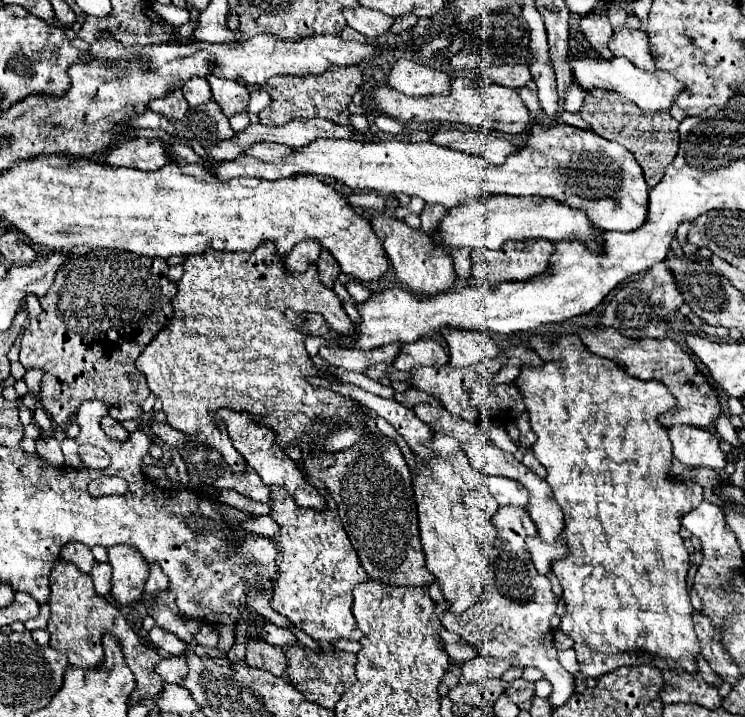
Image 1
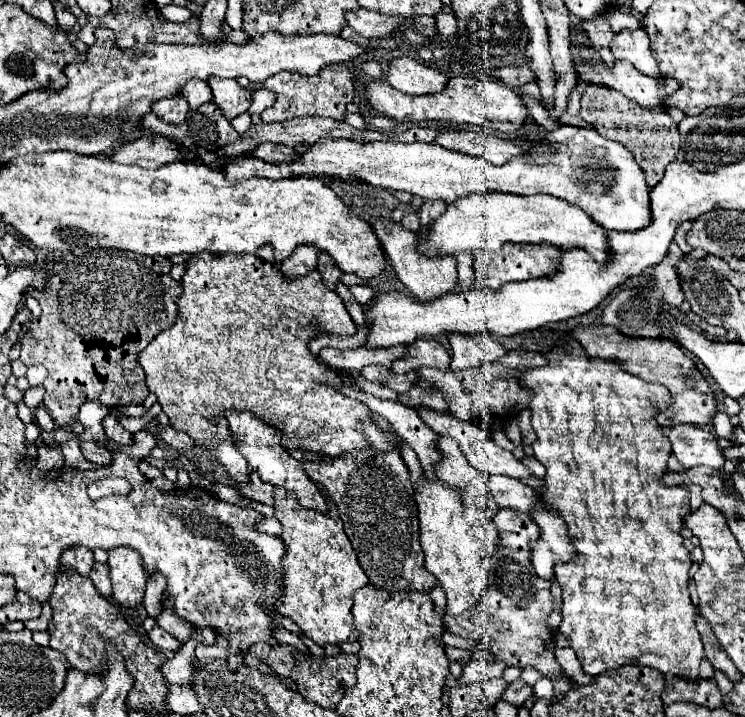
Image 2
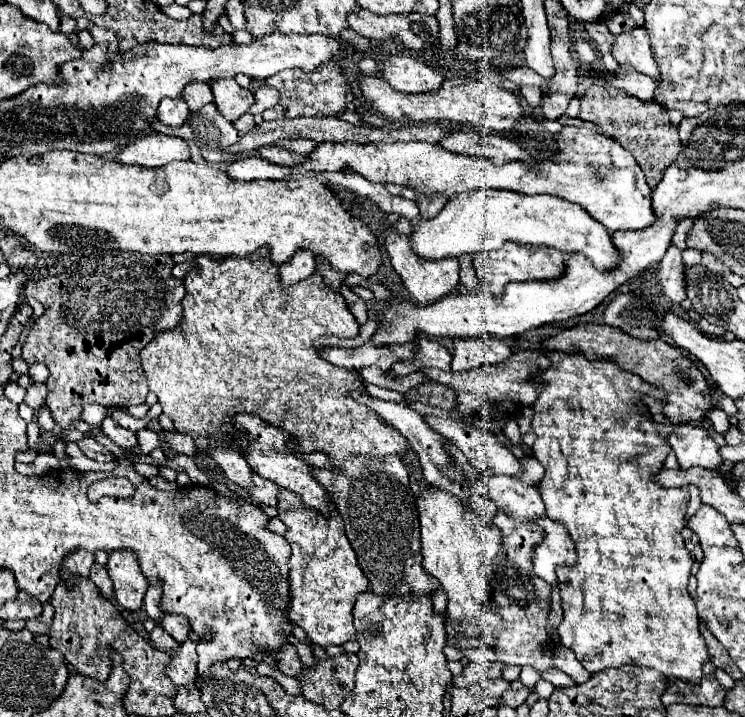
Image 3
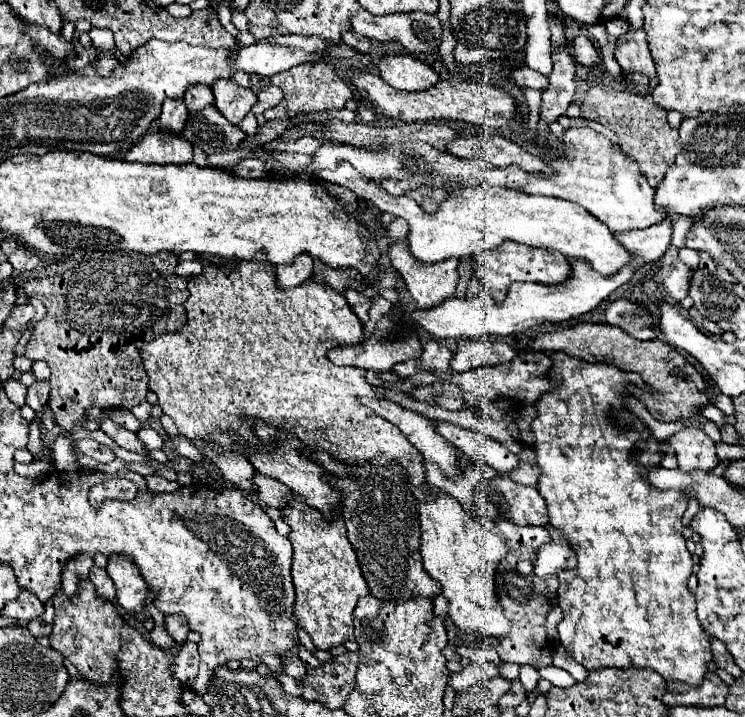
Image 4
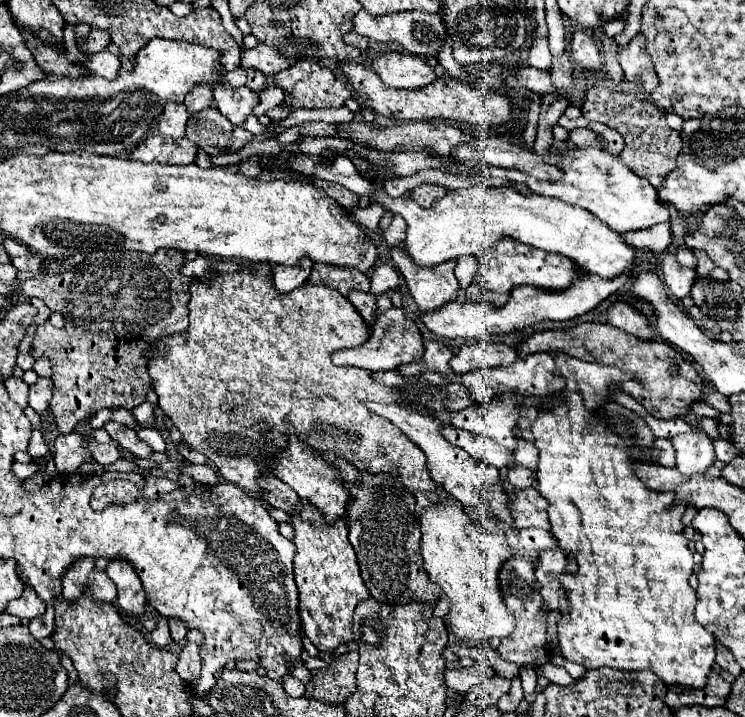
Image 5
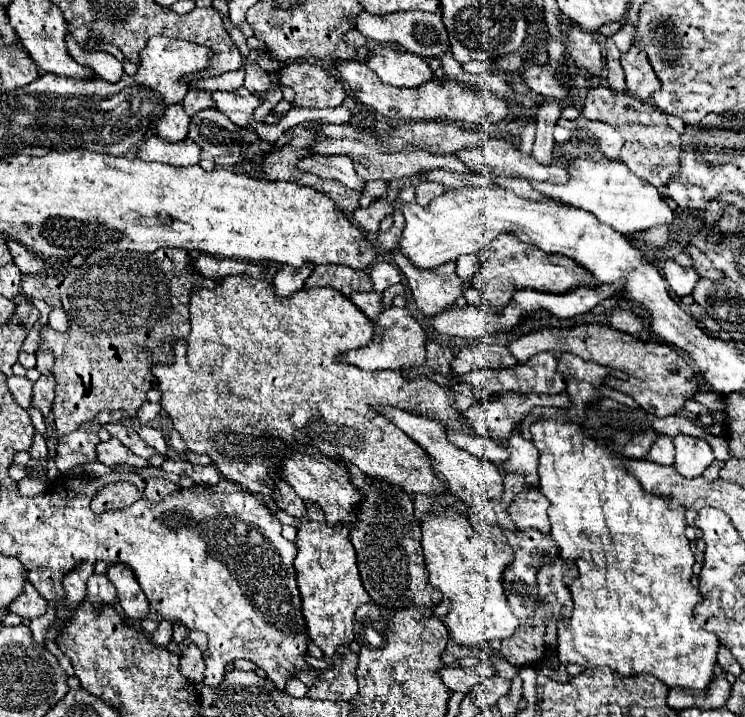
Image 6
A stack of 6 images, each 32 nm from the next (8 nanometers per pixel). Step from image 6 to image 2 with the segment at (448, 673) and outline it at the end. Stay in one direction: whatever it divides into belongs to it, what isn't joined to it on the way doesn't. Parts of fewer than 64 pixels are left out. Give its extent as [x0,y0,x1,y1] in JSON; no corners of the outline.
[458,660,504,686]

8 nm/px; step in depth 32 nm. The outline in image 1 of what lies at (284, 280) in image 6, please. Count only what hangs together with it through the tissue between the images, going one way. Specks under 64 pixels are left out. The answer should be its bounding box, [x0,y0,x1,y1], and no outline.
[284,240,320,272]

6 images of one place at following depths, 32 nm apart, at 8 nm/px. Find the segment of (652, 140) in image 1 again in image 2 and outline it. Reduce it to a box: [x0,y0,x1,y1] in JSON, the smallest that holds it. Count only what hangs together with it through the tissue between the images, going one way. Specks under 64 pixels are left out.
[580,84,681,188]

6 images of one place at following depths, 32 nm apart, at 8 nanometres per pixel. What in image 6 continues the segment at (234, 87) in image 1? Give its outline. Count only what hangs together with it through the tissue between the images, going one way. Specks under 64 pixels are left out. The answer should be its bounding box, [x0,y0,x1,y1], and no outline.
[212,88,262,128]

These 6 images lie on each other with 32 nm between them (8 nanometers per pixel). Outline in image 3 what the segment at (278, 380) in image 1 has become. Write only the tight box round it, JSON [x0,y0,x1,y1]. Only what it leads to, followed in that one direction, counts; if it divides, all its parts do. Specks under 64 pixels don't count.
[140,250,412,488]

